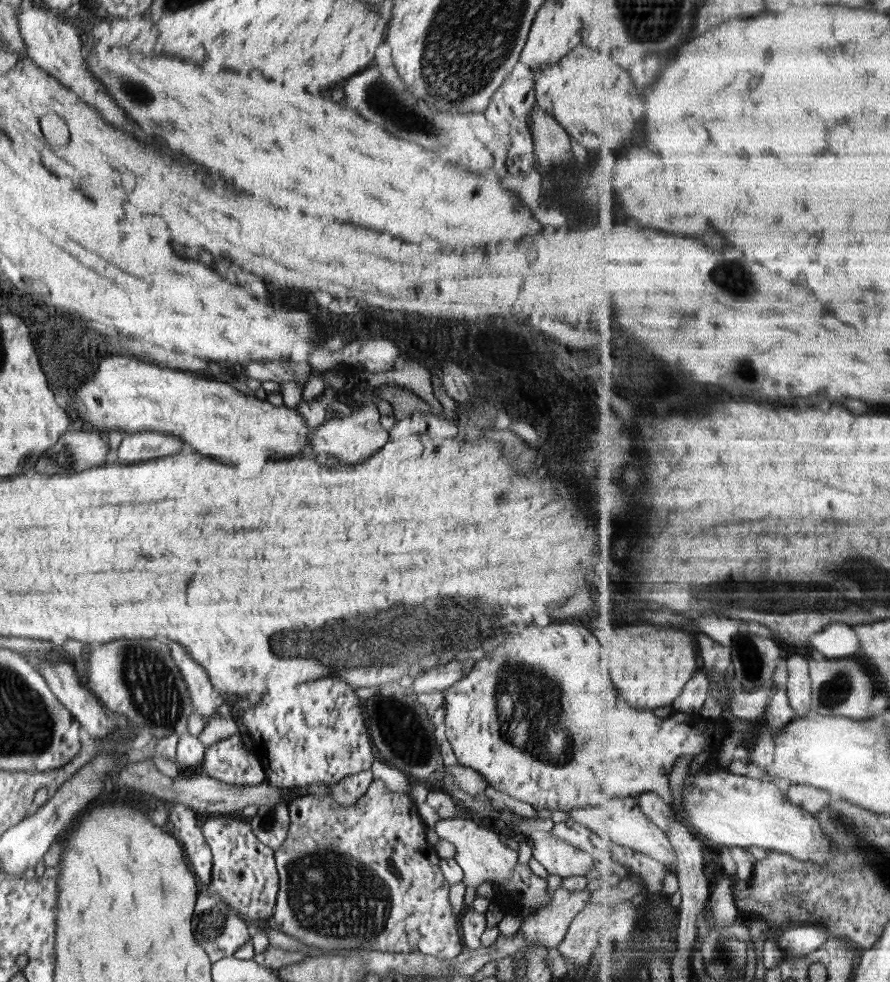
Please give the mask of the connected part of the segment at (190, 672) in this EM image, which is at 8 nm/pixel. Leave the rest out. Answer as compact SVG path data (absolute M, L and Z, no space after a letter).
M170 642L172 658L178 664L182 678L188 686L194 705L194 714L204 717L211 722L218 718L218 708L224 703L224 697L212 686L204 668L190 658L190 654L178 642Z

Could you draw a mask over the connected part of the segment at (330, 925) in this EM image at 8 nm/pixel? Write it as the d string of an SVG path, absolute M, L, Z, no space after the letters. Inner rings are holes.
M372 780L368 791L356 802L356 824L354 824L354 805L339 806L335 798L328 794L302 795L294 798L288 807L289 817L291 818L289 833L283 844L274 850L276 868L279 874L279 891L272 916L276 920L276 924L280 926L280 931L306 945L326 950L336 949L338 952L352 952L357 949L362 949L364 952L421 952L422 954L432 955L439 959L448 959L449 961L456 958L460 952L464 952L462 942L460 942L461 936L458 935L458 926L456 925L459 916L456 916L451 911L450 900L448 899L452 878L442 874L435 848L426 839L428 826L420 818L417 805L412 798L404 793L390 792L384 786L382 780Z

